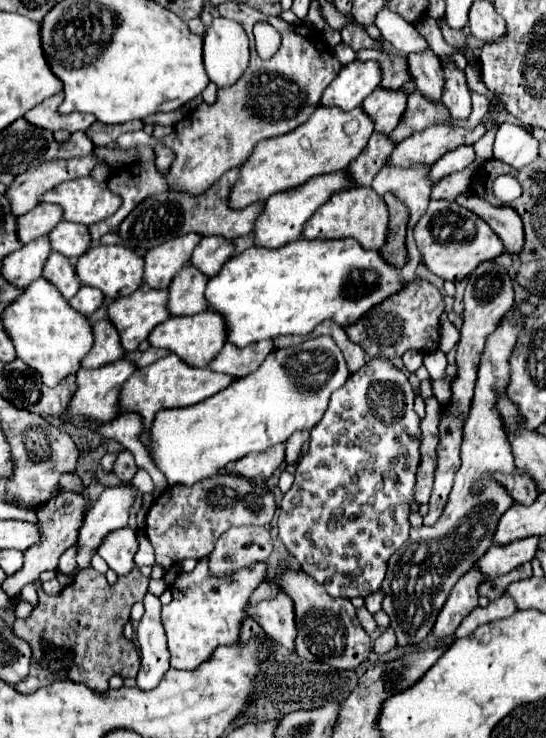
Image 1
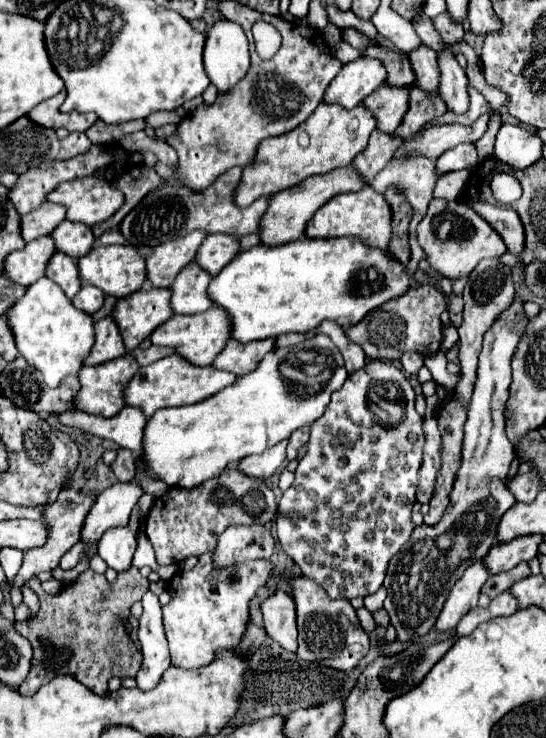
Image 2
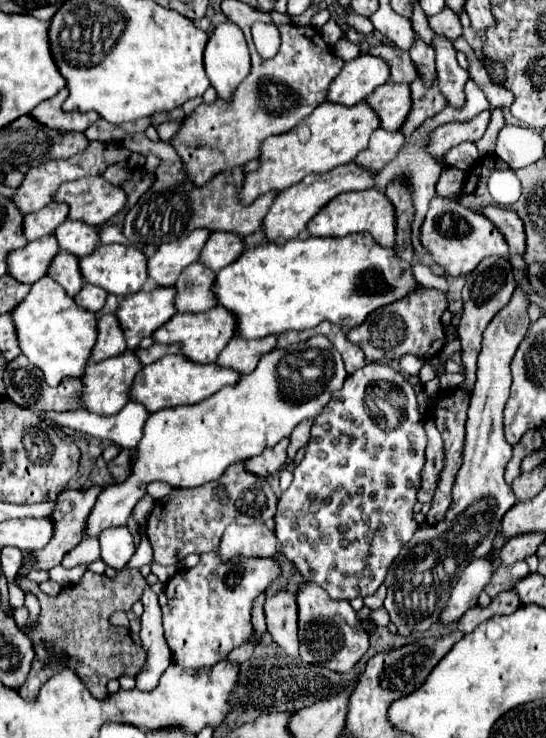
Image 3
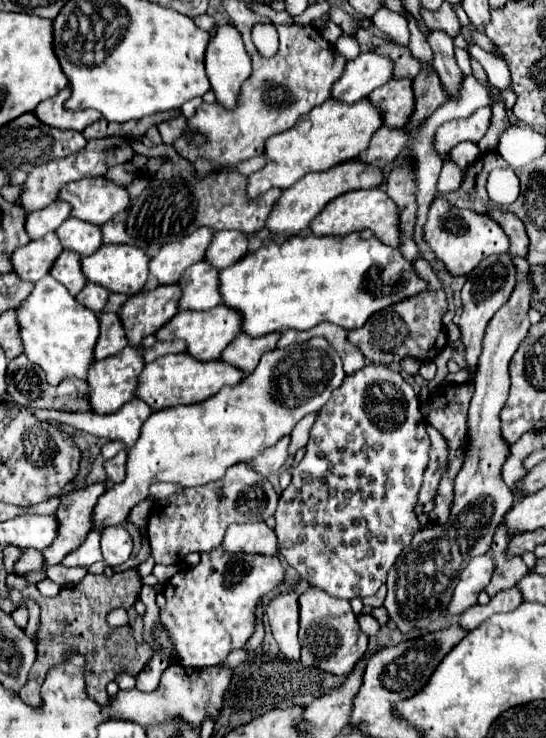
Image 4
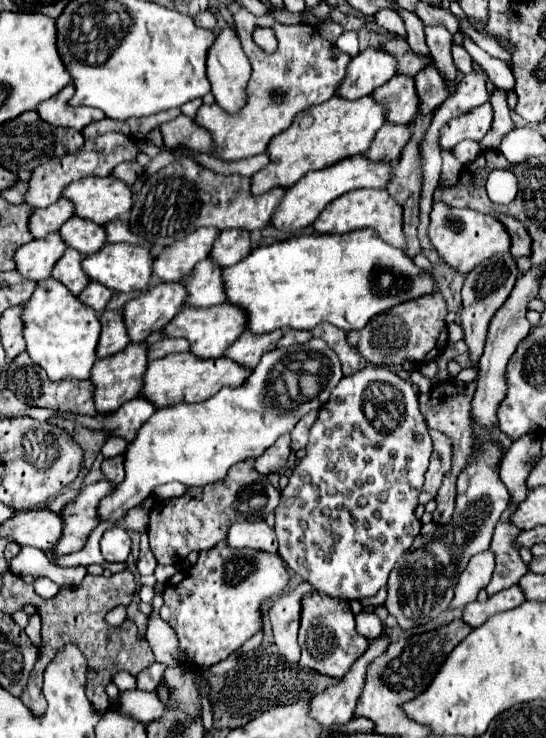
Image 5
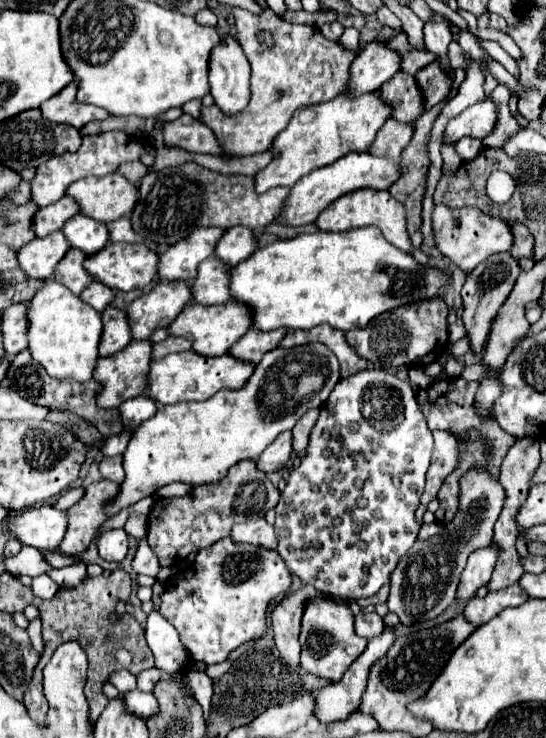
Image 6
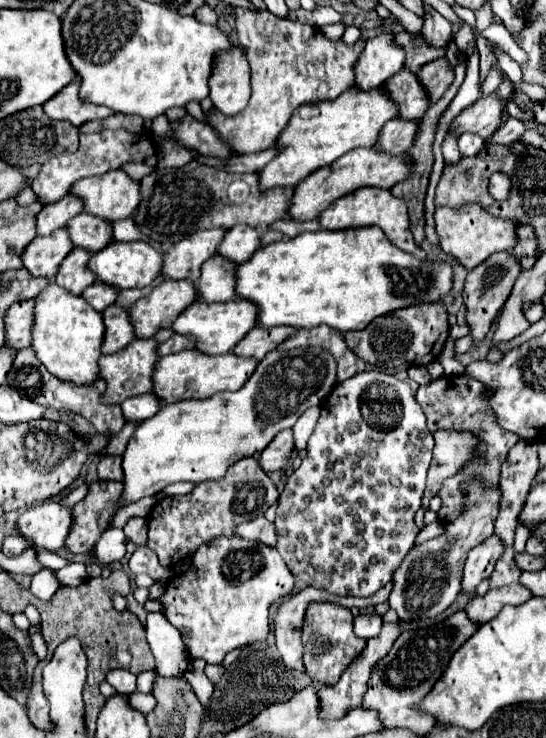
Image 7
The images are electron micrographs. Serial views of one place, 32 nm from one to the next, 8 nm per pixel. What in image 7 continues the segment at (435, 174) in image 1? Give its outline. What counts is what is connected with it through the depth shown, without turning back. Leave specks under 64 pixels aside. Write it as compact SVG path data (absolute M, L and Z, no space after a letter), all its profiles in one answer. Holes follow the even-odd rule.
M460 136L458 140L458 150L462 156L476 156L484 148L484 140L480 136Z

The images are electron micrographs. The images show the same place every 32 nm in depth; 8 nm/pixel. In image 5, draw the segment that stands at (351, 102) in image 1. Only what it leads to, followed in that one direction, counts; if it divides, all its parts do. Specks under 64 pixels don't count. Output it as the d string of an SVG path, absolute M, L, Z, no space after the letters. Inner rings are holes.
M366 48L348 64L344 80L336 88L336 96L358 100L372 94L396 74L396 60L378 48Z

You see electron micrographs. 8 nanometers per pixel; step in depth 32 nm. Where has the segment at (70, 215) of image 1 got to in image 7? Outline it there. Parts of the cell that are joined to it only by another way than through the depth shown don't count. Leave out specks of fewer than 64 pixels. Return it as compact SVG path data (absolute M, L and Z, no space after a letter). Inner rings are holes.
M118 168L104 176L78 180L72 184L70 194L82 198L84 212L114 222L132 216L140 202L140 184Z

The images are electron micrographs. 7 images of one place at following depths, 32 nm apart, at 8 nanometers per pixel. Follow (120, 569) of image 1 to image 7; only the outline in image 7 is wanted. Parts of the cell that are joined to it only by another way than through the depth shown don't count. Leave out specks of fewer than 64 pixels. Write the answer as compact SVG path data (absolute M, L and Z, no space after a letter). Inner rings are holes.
M118 528L104 530L100 540L94 546L96 560L100 564L112 564L112 562L122 560L126 554L126 542L128 542L128 538L126 538L124 530L118 530Z

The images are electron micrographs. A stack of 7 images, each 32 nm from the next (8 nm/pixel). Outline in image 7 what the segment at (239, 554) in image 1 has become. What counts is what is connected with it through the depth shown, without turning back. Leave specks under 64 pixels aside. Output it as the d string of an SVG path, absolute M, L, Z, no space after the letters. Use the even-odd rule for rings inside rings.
M256 516L256 520L248 520L244 524L238 524L234 528L234 536L252 540L252 542L262 542L268 546L276 546L276 534L274 534L274 524L268 522L264 516Z

